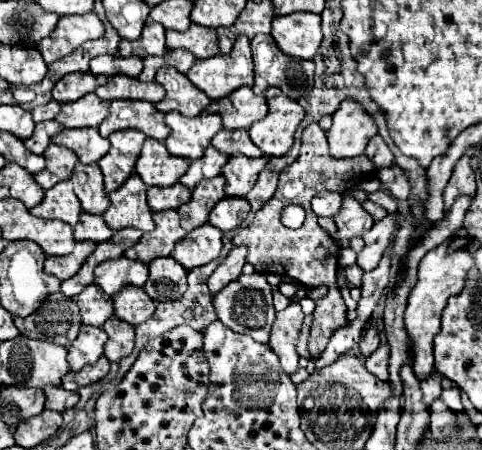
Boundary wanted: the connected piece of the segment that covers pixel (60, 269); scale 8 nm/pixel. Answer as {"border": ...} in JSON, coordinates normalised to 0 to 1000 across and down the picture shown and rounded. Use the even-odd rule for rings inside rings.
{"border":[[[160,536],[151,562],[143,562],[135,571],[98,571],[93,576],[93,602],[102,611],[127,620],[127,624],[143,620],[147,611],[156,611],[156,602],[164,602],[164,593],[180,576],[180,567],[189,567],[193,553],[197,553],[197,540],[189,540],[189,536]]]}

